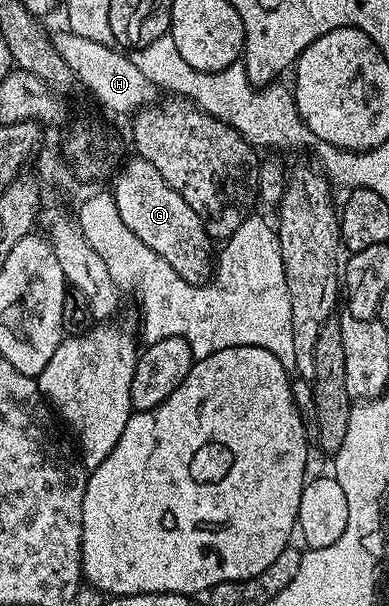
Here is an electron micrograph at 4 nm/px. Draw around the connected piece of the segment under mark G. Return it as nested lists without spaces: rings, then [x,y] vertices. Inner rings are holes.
[[[132,157],[117,173],[116,180],[110,186],[110,194],[126,229],[130,229],[130,233],[134,233],[142,245],[154,249],[154,253],[158,253],[158,257],[162,257],[162,261],[166,261],[166,265],[178,273],[178,277],[188,283],[203,283],[213,274],[214,243],[208,238],[204,223],[198,213],[194,213],[194,209],[190,209],[190,205],[186,205],[186,201],[182,201],[178,192],[165,181],[162,173],[150,165],[150,161]]]

